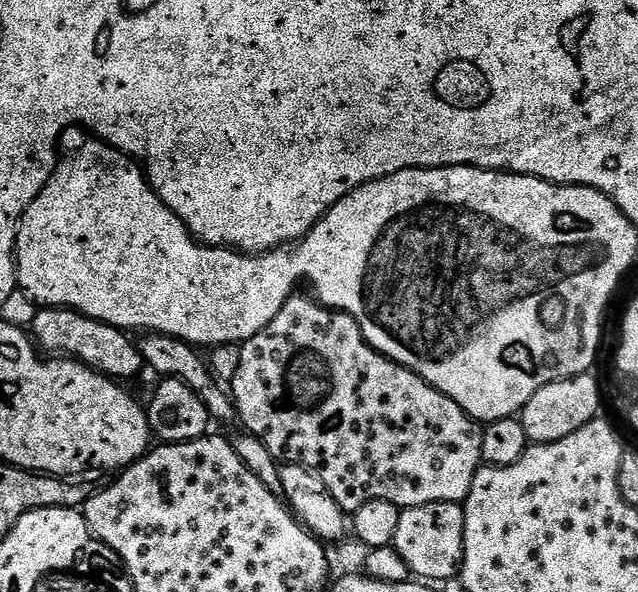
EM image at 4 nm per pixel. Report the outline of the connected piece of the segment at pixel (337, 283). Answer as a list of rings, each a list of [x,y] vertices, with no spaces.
[[[92,139],[89,145],[82,146],[73,157],[65,161],[63,158],[57,164],[46,187],[42,187],[34,203],[30,203],[30,207],[26,207],[20,216],[20,226],[16,232],[16,280],[19,288],[41,306],[75,309],[85,317],[113,325],[116,329],[144,329],[140,331],[163,333],[165,337],[176,337],[193,347],[234,345],[249,341],[270,323],[270,319],[274,319],[274,315],[278,315],[278,311],[282,311],[285,301],[297,292],[296,284],[308,280],[316,288],[315,296],[327,308],[349,313],[360,324],[365,339],[379,353],[399,365],[405,365],[427,385],[433,385],[438,392],[457,401],[478,423],[491,423],[516,417],[524,405],[530,403],[533,395],[551,381],[579,377],[581,373],[587,373],[593,368],[591,365],[595,363],[596,352],[600,349],[602,307],[596,297],[588,297],[588,293],[596,293],[600,285],[608,285],[604,293],[615,294],[617,290],[612,286],[612,281],[620,280],[612,277],[612,269],[608,269],[608,281],[604,281],[604,277],[600,277],[600,281],[596,281],[596,277],[588,281],[580,265],[596,265],[596,225],[600,225],[600,217],[608,217],[604,225],[620,221],[620,217],[612,217],[615,205],[613,198],[598,189],[589,189],[587,185],[554,185],[541,177],[526,177],[523,173],[477,169],[470,165],[453,165],[447,169],[407,169],[389,177],[381,177],[379,181],[368,181],[360,185],[325,213],[323,219],[305,237],[295,242],[294,247],[277,247],[266,253],[249,255],[231,247],[198,243],[182,218],[152,189],[146,180],[145,170],[133,158],[110,144]]]

